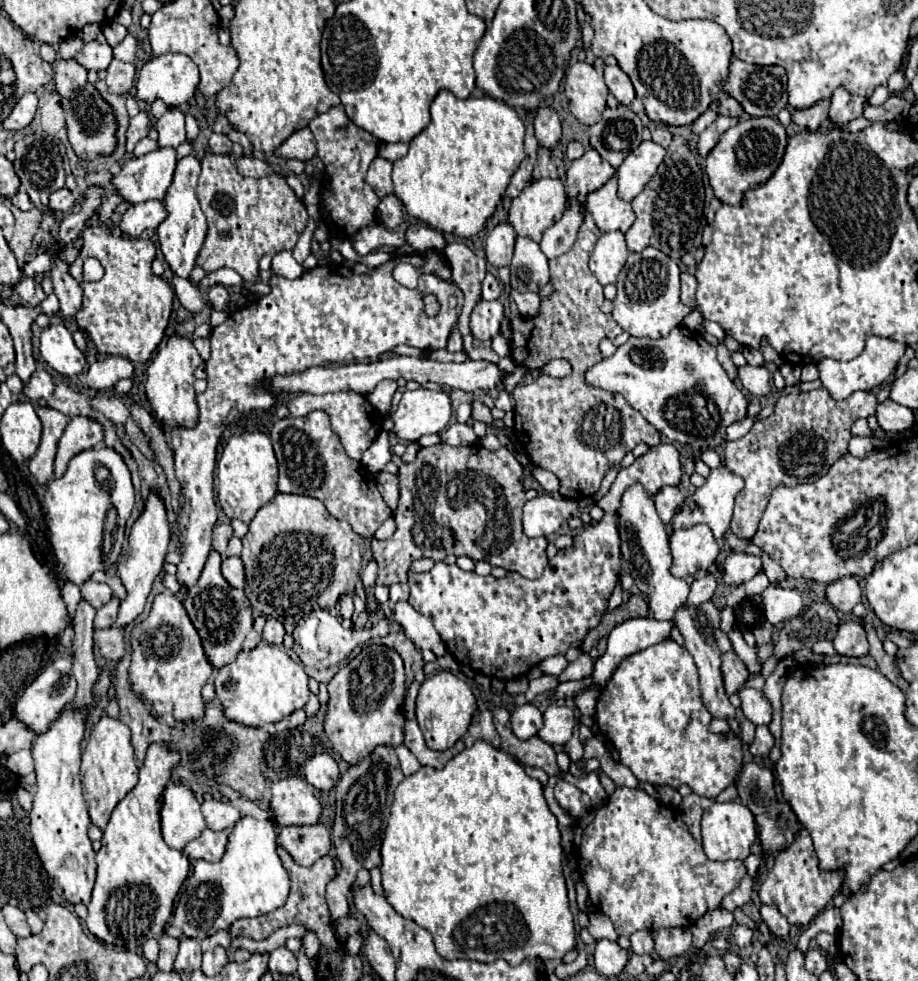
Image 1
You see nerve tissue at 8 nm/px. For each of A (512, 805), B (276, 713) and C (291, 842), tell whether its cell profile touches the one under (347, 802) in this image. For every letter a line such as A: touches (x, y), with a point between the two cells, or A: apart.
A: touches (387, 822)
B: apart
C: touches (331, 840)

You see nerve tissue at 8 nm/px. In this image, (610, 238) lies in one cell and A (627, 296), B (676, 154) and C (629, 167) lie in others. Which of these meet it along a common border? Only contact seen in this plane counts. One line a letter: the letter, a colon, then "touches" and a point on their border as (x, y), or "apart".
A: touches (621, 268)
B: touches (625, 243)
C: apart

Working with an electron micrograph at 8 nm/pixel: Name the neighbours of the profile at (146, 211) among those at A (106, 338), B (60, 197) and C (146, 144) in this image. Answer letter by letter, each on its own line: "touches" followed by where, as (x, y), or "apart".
A: touches (131, 236)
B: apart
C: apart

